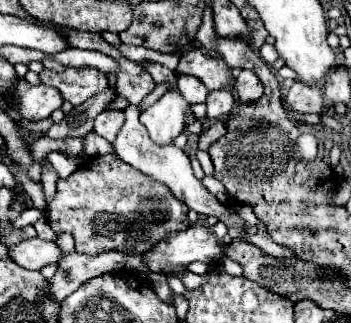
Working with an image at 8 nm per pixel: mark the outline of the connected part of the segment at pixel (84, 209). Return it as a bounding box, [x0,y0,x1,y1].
[47,154,189,256]

